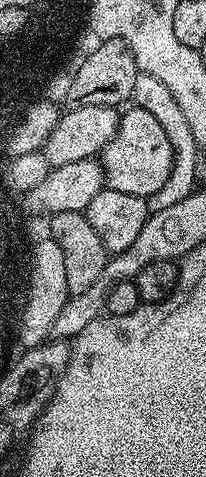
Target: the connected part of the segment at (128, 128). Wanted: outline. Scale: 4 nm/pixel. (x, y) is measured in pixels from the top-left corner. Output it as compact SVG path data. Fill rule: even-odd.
M129 106L120 116L114 137L102 152L102 166L107 190L150 196L162 188L174 169L175 151L163 125L146 109Z

